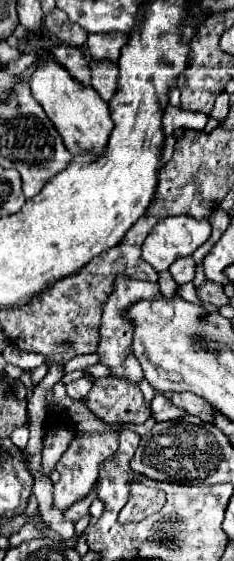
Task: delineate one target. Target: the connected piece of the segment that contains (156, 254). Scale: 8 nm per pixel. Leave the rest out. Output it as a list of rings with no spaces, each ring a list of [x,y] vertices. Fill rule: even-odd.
[[[171,216],[163,222],[159,222],[151,234],[143,242],[141,260],[149,262],[157,272],[165,272],[177,258],[193,254],[207,238],[211,236],[211,226],[207,220],[193,220],[191,216]]]

